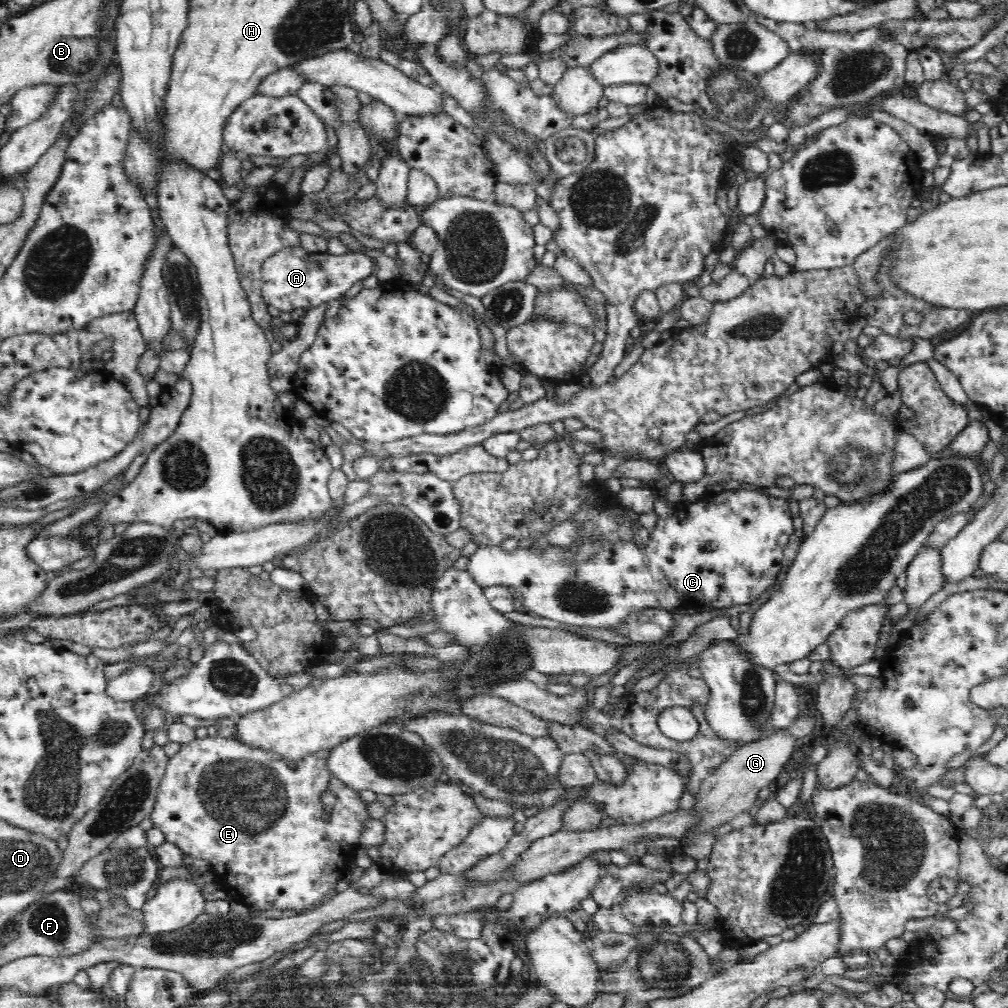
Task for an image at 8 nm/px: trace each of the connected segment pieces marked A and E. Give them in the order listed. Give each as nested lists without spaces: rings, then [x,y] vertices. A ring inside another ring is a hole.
[[[286,248],[270,256],[262,264],[262,295],[273,312],[294,308],[317,307],[321,302],[340,299],[356,280],[364,280],[376,272],[376,261],[364,252],[336,256],[328,252],[308,253],[304,248]]]
[[[222,736],[195,738],[192,742],[181,744],[180,750],[169,758],[165,775],[158,788],[155,808],[151,813],[150,821],[152,827],[160,830],[166,842],[174,844],[184,855],[190,855],[196,859],[210,865],[210,871],[215,874],[215,881],[219,884],[219,894],[227,899],[235,900],[245,906],[257,906],[259,910],[292,910],[294,914],[306,914],[322,906],[322,902],[328,895],[335,891],[337,882],[342,880],[349,872],[348,865],[355,860],[355,853],[358,850],[359,838],[362,831],[363,822],[368,818],[367,805],[364,804],[356,791],[346,786],[341,780],[332,776],[327,771],[325,760],[329,750],[314,752],[306,758],[302,758],[298,764],[290,764],[282,760],[277,754],[266,752],[265,750],[254,750],[249,746],[244,746],[237,740],[224,738]],[[324,790],[332,790],[337,796],[337,803],[331,813],[331,822],[325,824],[322,820],[323,808],[320,803],[320,793]]]

